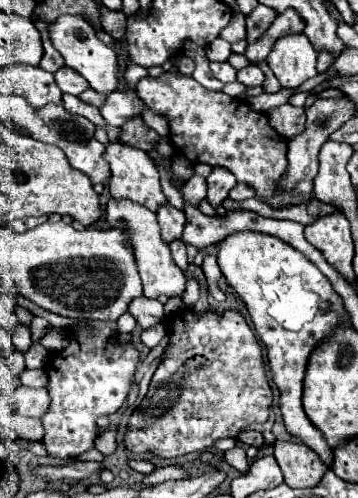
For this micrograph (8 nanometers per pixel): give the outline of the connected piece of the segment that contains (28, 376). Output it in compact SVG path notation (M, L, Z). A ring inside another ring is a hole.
M24 369L20 373L20 383L30 387L46 387L46 373L44 369Z

